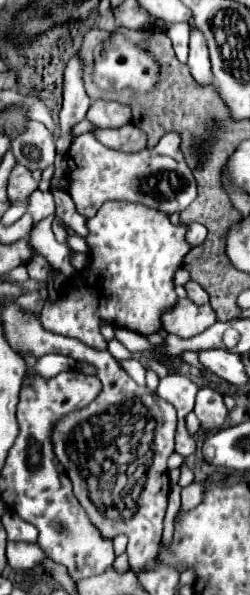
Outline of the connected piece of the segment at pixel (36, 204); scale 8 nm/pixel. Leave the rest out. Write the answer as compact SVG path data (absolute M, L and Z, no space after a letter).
M36 190L30 198L28 198L28 212L32 214L34 222L40 222L44 218L48 218L50 214L56 212L56 206L54 206L54 198L50 192L40 192Z

